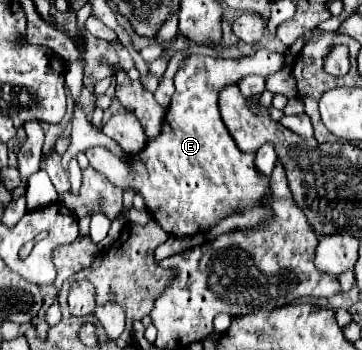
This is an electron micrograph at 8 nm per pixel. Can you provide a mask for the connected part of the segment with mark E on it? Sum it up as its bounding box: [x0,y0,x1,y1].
[85,47,287,239]

